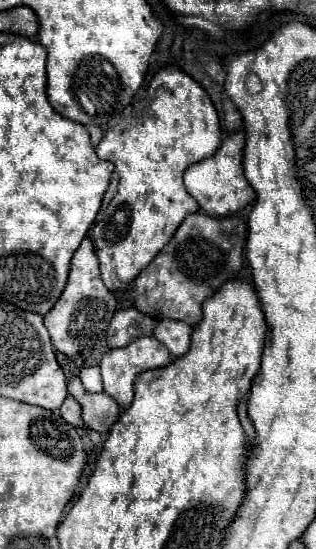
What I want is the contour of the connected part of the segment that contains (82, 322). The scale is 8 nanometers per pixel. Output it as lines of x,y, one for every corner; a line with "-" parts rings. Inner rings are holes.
85,237
71,259
69,279
63,289
63,295
59,297
51,313
45,315
45,327
49,329
55,349
65,353
67,357
91,351
99,341
99,337
105,333
115,311
117,311
117,299
101,281
99,259
97,259
93,241

